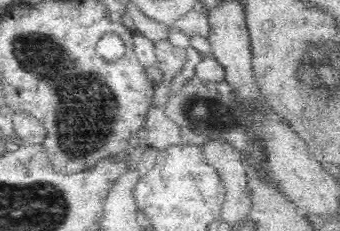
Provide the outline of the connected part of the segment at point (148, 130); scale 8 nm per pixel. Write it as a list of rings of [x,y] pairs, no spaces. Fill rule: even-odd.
[[[165,105],[159,108],[151,106],[142,130],[142,135],[147,140],[149,147],[159,151],[175,146],[182,140],[179,126],[165,116],[165,107]]]

